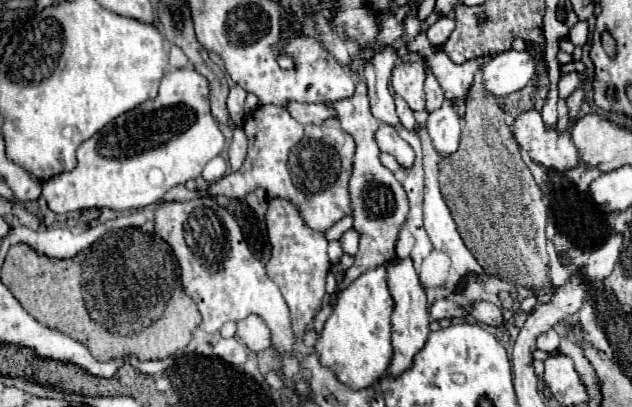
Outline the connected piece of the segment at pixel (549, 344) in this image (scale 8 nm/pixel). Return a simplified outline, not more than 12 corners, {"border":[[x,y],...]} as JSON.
{"border":[[549,329],[537,339],[537,349],[555,353],[561,337]]}

